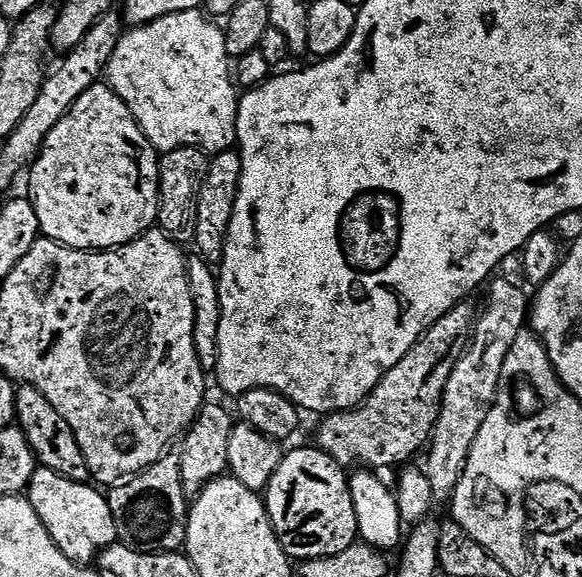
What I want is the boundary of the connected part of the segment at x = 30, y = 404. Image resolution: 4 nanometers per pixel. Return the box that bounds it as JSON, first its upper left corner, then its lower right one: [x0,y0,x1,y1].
[16,383,90,482]

